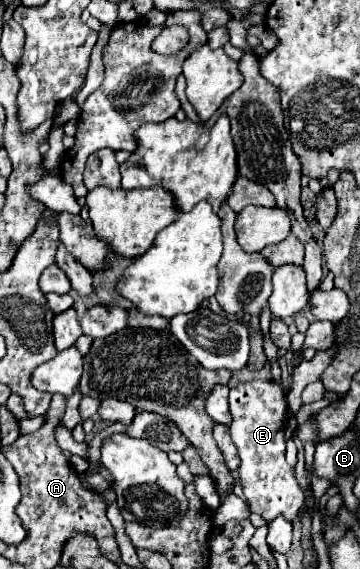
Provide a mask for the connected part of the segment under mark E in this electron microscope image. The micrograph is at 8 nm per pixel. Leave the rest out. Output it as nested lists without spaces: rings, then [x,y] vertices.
[[[240,382],[230,390],[230,434],[240,456],[240,480],[244,486],[244,496],[252,512],[260,514],[266,522],[276,516],[294,520],[304,504],[304,494],[294,478],[294,468],[286,462],[286,400],[282,388],[276,382]]]

